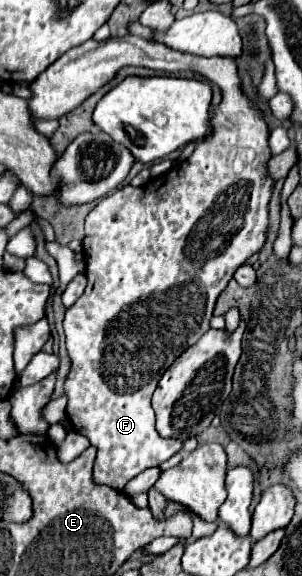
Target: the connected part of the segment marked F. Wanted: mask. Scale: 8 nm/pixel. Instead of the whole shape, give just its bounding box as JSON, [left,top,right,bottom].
[28,36,274,490]

